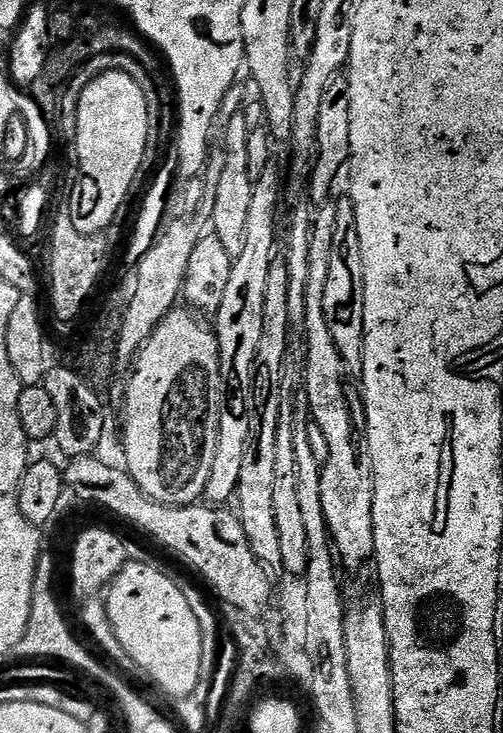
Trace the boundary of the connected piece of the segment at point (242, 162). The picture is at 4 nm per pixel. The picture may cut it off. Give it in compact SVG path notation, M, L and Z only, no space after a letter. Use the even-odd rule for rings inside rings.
M236 110L232 116L232 125L224 132L222 147L226 152L226 166L214 186L216 201L210 221L211 231L234 258L242 254L242 249L246 246L246 218L250 215L250 200L254 183L252 156L248 153L248 137L250 137L250 131L246 126L244 113Z

